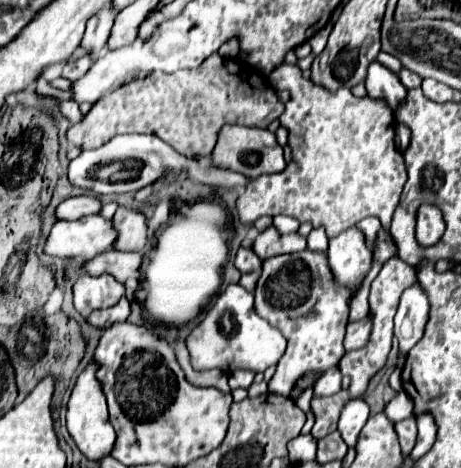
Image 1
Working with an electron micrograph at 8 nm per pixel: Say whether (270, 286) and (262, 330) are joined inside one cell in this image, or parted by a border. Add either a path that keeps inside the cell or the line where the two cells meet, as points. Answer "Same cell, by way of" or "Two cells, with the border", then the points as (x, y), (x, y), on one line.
Two cells, with the border (253, 292), (256, 313), (266, 321), (269, 321), (272, 327), (277, 327), (287, 341), (284, 355), (282, 355), (276, 366)

